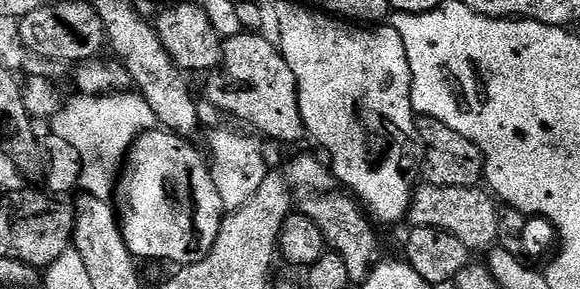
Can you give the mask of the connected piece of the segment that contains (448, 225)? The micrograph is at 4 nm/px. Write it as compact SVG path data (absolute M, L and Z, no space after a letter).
M423 182L415 186L410 196L408 223L410 227L431 227L452 233L460 237L460 241L464 241L470 252L478 253L495 246L498 237L499 210L499 204L492 198L491 192L481 186L448 189L433 187L430 183Z

